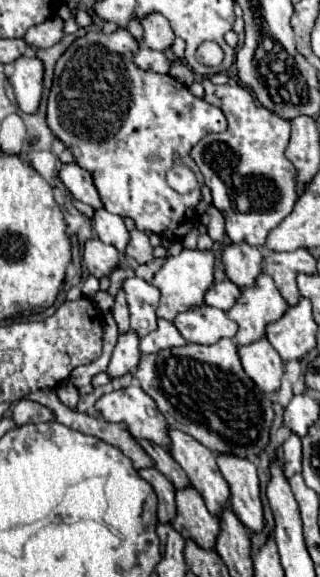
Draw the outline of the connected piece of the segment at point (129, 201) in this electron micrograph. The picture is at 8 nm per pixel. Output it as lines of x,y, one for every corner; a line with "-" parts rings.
117,28
111,34
93,30
77,38
55,66
53,88
47,106
47,124
55,138
59,138
71,150
75,162
93,176
103,206
111,214
131,218
141,232
155,232
161,238
175,242
183,240
199,224
195,208
201,202
203,176
195,166
199,186
189,194
175,192
167,184
165,176
173,168
177,156
181,160
193,160
191,148
209,132
225,132
227,118
221,108
195,98
177,78
137,68
133,62
137,50
139,42
127,28

